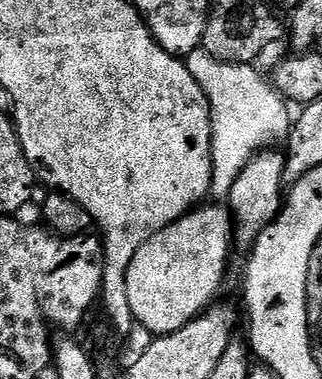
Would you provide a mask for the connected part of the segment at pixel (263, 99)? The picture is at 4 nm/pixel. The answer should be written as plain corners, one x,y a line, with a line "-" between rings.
201,47
193,49
184,60
188,71
192,71
192,79
196,79
196,83
200,83
200,87
208,99
210,122
212,123
212,151
210,152
212,179
210,180
209,196
215,202
222,203
229,198
232,183
236,183
240,171
254,158
255,153
277,146
289,137
292,124
292,113
290,117
291,106
267,78
265,81
257,73
257,68
254,65
220,63
220,59
212,59
212,55
208,55
205,49

